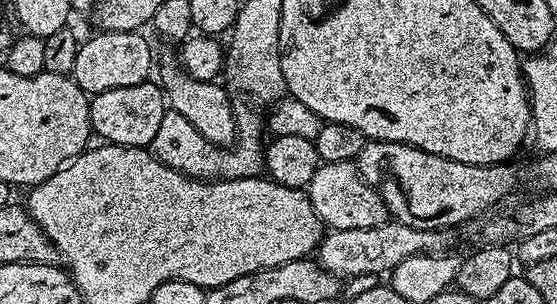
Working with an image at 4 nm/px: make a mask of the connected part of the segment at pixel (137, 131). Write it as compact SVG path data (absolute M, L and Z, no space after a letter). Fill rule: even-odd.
M156 81L131 84L131 88L111 88L111 92L99 92L89 100L89 125L102 143L115 146L152 147L155 132L163 124L167 109L164 89Z

